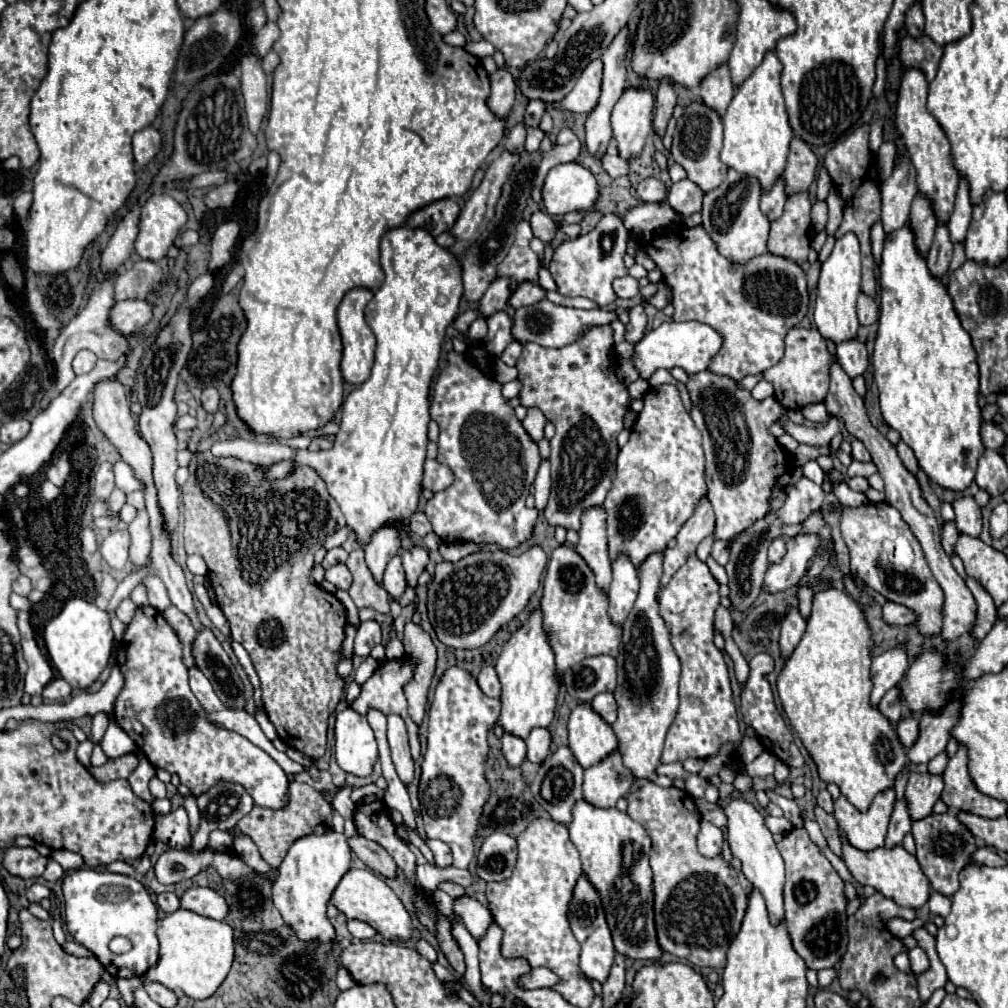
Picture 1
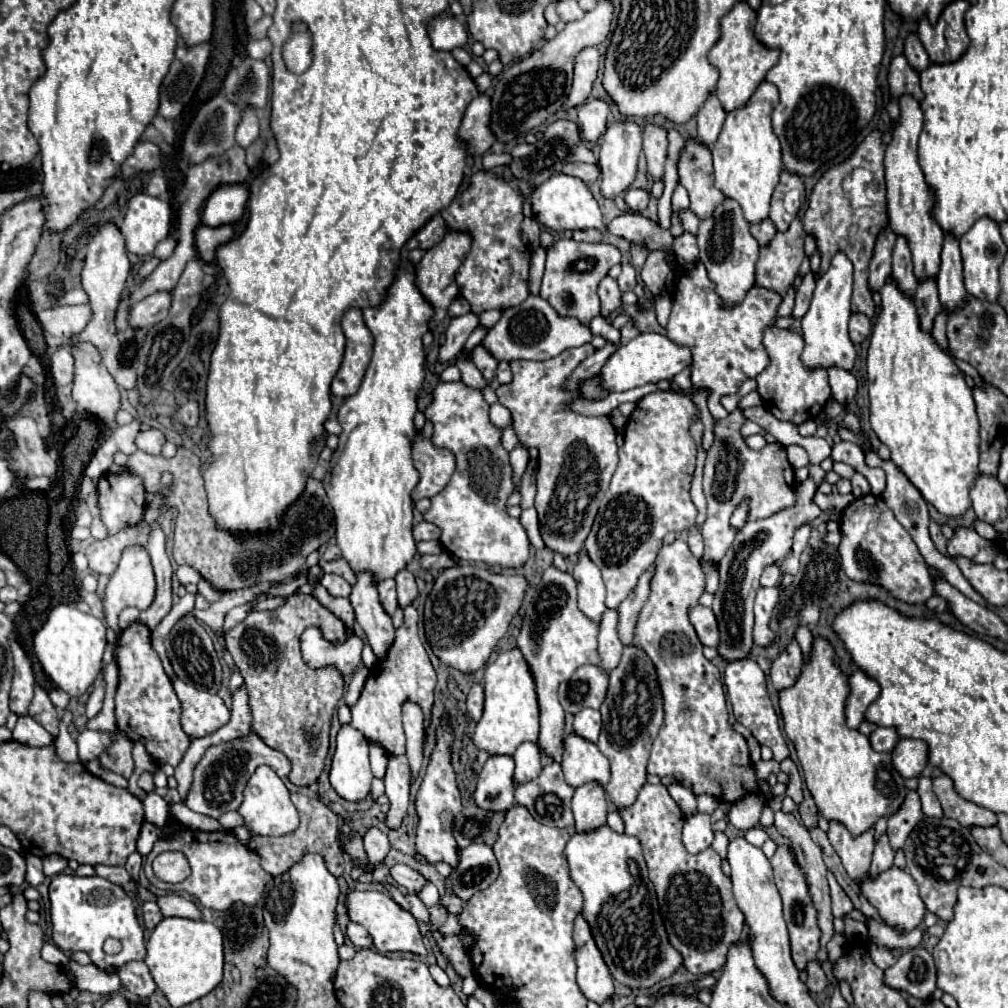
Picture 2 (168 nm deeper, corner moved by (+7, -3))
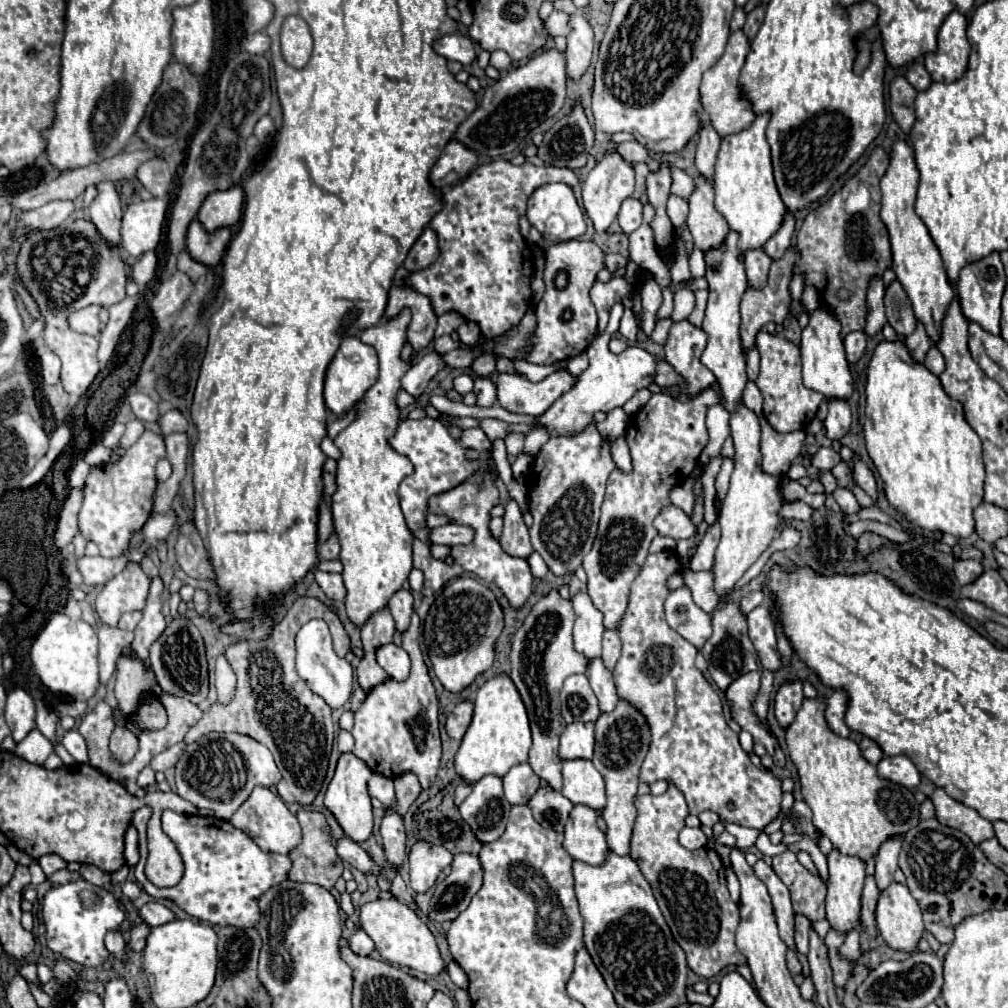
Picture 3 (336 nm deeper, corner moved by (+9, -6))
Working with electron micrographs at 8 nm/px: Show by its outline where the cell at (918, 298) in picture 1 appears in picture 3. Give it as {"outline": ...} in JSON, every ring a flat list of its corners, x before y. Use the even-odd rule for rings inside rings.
{"outline":[[883,341,873,353,867,369,867,409,863,433,867,453,885,485,885,497,889,505,893,505,901,515,901,519,913,523,915,531,949,533,959,539,969,537,975,531,973,511,983,501,985,481,979,435,975,435,975,431,965,421,961,403,953,401,943,391,937,375,911,359,903,341]]}

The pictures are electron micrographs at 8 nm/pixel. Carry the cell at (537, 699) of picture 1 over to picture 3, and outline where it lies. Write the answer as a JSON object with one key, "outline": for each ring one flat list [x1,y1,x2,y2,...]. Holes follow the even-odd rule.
{"outline":[[495,675,489,679,475,697,475,711,467,733,461,739,459,751,455,755,455,773,463,783,473,785,483,775,503,777,511,767,525,763,531,747,531,731,525,705,515,689,513,681,505,675]]}

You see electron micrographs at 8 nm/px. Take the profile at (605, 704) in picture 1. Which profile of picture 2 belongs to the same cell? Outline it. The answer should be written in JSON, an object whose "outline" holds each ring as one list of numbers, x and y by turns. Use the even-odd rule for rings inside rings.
{"outline":[[583,708,581,712,577,712,573,722,573,732,591,742,597,742,601,732,601,712,595,708]]}

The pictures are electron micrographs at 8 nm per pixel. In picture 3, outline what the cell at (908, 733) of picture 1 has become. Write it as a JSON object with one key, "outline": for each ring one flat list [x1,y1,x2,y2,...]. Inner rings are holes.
{"outline":[[863,737,863,741,859,743,859,749,861,749,861,755,871,763,871,765,877,765,879,759,883,757,883,751,879,749,879,745,875,741,871,741,869,737]]}

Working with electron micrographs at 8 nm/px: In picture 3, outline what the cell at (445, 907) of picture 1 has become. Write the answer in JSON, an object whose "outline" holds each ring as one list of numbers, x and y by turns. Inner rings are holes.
{"outline":[[417,841,409,851,411,887,417,893,425,893,435,885,439,873,447,865,451,865,451,861,453,861,453,855,445,847,431,845,427,841]]}

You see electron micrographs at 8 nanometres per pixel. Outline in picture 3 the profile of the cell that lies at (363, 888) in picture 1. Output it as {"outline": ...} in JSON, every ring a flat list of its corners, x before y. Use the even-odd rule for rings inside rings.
{"outline":[[377,899,377,901,365,903,361,907,361,927,375,941,375,949,385,961,401,967,417,969,431,977,437,977,445,969,445,963,441,959,433,933,417,917,417,913,409,909,405,903,397,899]]}

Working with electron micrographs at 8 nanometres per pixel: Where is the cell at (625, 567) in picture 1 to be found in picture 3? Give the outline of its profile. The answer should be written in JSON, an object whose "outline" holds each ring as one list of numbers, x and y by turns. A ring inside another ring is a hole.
{"outline":[[597,657,597,659,591,661,591,665,587,667,587,677,589,677,589,683,591,683,593,693,597,695,601,713,613,711,619,697,617,697,617,691,615,691,613,675,611,675,611,671,605,669,601,657]]}

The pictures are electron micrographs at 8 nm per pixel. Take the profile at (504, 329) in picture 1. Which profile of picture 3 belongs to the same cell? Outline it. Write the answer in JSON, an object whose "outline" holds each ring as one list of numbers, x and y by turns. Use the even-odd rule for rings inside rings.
{"outline":[[475,379,475,389,473,389,477,401,475,405,477,407,491,407,495,401,497,401,497,391,495,391,495,385,491,383,491,379]]}

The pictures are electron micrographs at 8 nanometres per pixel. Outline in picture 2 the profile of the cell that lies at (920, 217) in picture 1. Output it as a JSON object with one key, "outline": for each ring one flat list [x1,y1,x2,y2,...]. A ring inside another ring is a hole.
{"outline":[[901,236,897,238,895,250,893,250,893,278,897,280,901,292,911,298,917,288,917,278,913,276,913,262,911,262,909,244,905,244,905,240,901,240]]}

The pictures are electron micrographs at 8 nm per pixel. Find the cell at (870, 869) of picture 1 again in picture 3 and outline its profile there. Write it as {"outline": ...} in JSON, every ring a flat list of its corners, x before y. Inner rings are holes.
{"outline":[[891,883,877,903,877,927,881,939,895,951,911,953,923,937,921,909,901,883]]}

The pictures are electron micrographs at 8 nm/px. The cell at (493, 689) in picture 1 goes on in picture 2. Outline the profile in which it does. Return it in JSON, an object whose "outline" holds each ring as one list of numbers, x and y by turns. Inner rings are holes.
{"outline":[[473,684,469,694,467,694,467,712,471,714,471,718,477,722,483,714,483,704,485,704,485,694,483,694,483,686,481,684]]}

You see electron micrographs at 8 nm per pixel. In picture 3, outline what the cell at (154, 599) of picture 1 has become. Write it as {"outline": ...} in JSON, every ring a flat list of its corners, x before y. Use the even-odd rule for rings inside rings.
{"outline":[[127,565,119,575,115,575,109,583,105,583,105,587,97,595,95,607,97,607,97,613,99,613,101,621,115,627,123,613,127,613,127,611,141,611,145,607,147,595,149,595,149,579,147,579,147,575,141,571,141,567]]}

